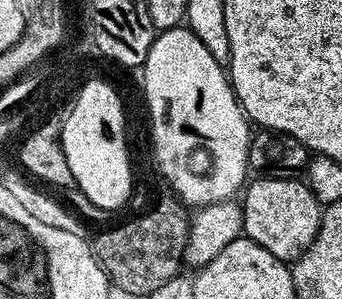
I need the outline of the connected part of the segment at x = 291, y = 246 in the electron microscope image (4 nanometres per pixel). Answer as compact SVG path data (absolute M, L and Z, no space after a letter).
M265 178L249 181L243 191L244 233L254 244L266 248L270 256L291 264L314 244L320 227L322 203L314 196L307 181L300 178Z

